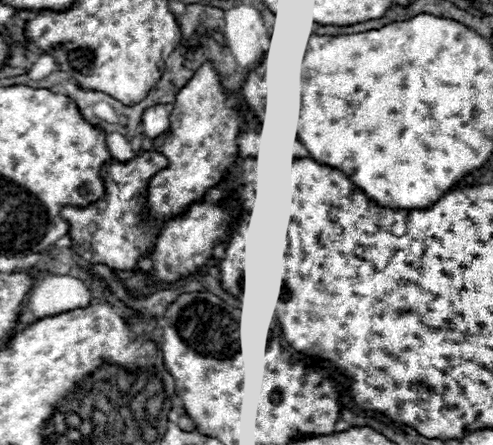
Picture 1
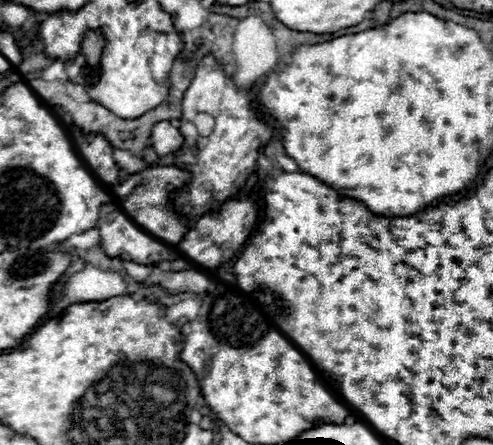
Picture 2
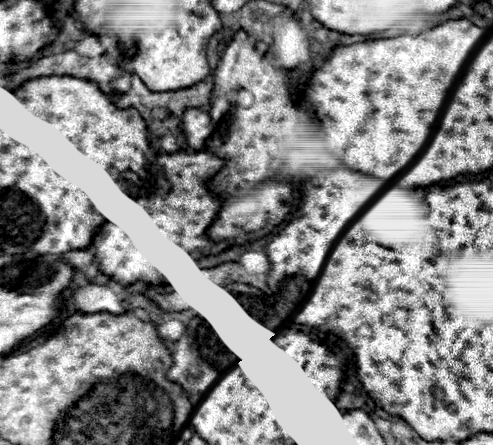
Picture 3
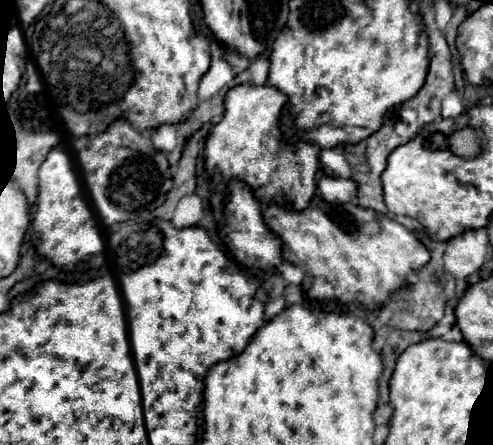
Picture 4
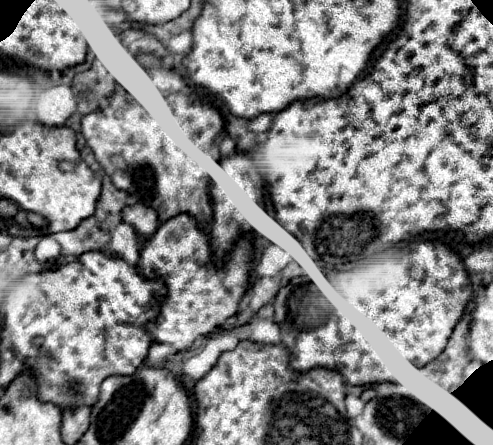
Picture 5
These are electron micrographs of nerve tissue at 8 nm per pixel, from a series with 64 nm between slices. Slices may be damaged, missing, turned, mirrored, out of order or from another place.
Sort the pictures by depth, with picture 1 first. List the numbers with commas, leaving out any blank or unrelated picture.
1, 2, 3, 4, 5

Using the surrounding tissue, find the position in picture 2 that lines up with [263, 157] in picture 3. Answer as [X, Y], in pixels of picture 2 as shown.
[236, 165]

